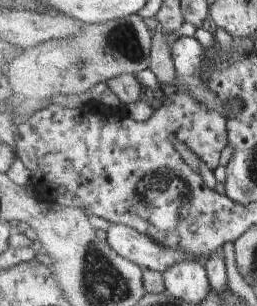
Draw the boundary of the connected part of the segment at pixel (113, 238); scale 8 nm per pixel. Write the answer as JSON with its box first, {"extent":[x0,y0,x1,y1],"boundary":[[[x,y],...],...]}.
{"extent":[106,223,205,273],"boundary":[[[111,223],[106,230],[106,241],[118,254],[122,253],[124,258],[143,269],[150,268],[164,273],[166,269],[183,260],[198,259],[205,262],[205,257],[196,258],[181,250],[164,248],[126,224]]]}

